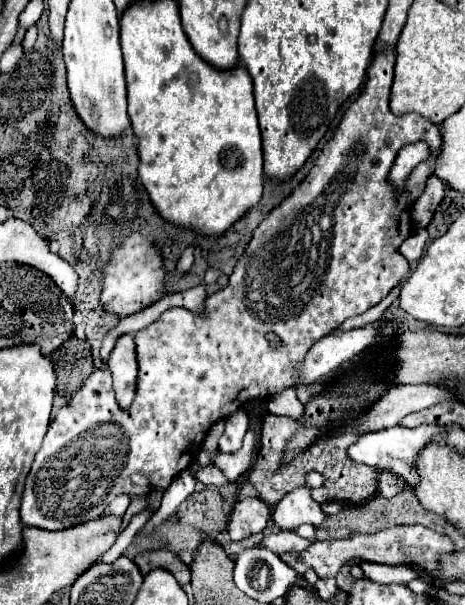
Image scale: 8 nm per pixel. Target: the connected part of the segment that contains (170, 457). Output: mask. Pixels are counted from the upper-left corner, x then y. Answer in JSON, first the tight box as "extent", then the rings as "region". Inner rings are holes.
{"extent":[21,50,441,530],"region":[[[393,50],[389,52],[381,52],[381,56],[375,56],[369,70],[367,70],[367,82],[363,92],[359,94],[359,98],[349,106],[349,110],[343,114],[343,120],[337,126],[335,136],[325,144],[323,152],[319,154],[319,160],[315,162],[315,166],[311,168],[311,172],[307,174],[305,182],[301,182],[301,186],[289,196],[285,198],[279,206],[275,206],[265,218],[263,222],[255,228],[253,238],[243,254],[243,258],[237,262],[231,278],[229,278],[229,286],[225,290],[219,290],[211,296],[207,296],[203,312],[191,312],[187,308],[169,308],[165,310],[159,320],[155,320],[153,324],[149,324],[147,328],[139,330],[135,334],[135,344],[137,344],[137,354],[139,354],[139,384],[137,384],[137,396],[133,400],[133,406],[129,406],[127,410],[121,410],[115,398],[113,390],[113,379],[109,370],[95,370],[89,380],[85,380],[83,388],[73,396],[73,400],[69,400],[53,418],[49,432],[43,440],[41,450],[35,456],[33,468],[25,480],[25,490],[23,490],[23,498],[21,498],[21,522],[25,526],[37,526],[37,528],[45,528],[45,530],[63,530],[87,520],[93,520],[97,516],[103,514],[103,510],[109,506],[109,502],[119,496],[119,494],[129,494],[129,496],[137,496],[137,494],[149,494],[155,488],[169,488],[169,484],[173,482],[173,478],[185,470],[199,454],[201,444],[207,436],[207,430],[211,428],[211,424],[215,424],[217,420],[223,420],[225,416],[229,416],[229,412],[235,412],[237,408],[241,408],[243,402],[251,400],[251,398],[267,398],[273,396],[289,386],[293,386],[293,364],[297,364],[297,360],[303,360],[305,352],[325,334],[329,334],[329,330],[335,330],[343,320],[353,318],[357,314],[367,312],[369,308],[373,308],[375,304],[379,304],[403,278],[407,278],[409,274],[409,262],[407,258],[399,252],[399,246],[413,234],[413,218],[411,218],[411,210],[413,204],[417,202],[417,198],[423,194],[425,190],[425,180],[427,176],[433,172],[437,160],[439,160],[439,148],[441,148],[441,130],[437,124],[429,122],[426,118],[416,113],[407,113],[403,116],[395,116],[389,108],[389,88],[393,82]],[[425,140],[431,146],[431,158],[423,160],[419,166],[413,168],[405,190],[397,190],[397,186],[393,186],[389,182],[389,172],[393,168],[393,162],[399,154],[399,150],[405,144],[411,142],[421,142]],[[265,332],[275,332],[281,340],[283,346],[281,348],[271,348],[265,342]]]}

